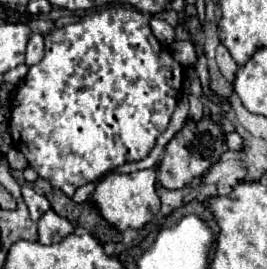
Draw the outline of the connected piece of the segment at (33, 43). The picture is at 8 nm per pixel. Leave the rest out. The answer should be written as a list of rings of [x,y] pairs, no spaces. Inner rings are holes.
[[[32,33],[30,41],[28,41],[28,49],[26,49],[26,65],[32,67],[36,63],[40,63],[40,59],[44,57],[44,39],[40,33]]]

